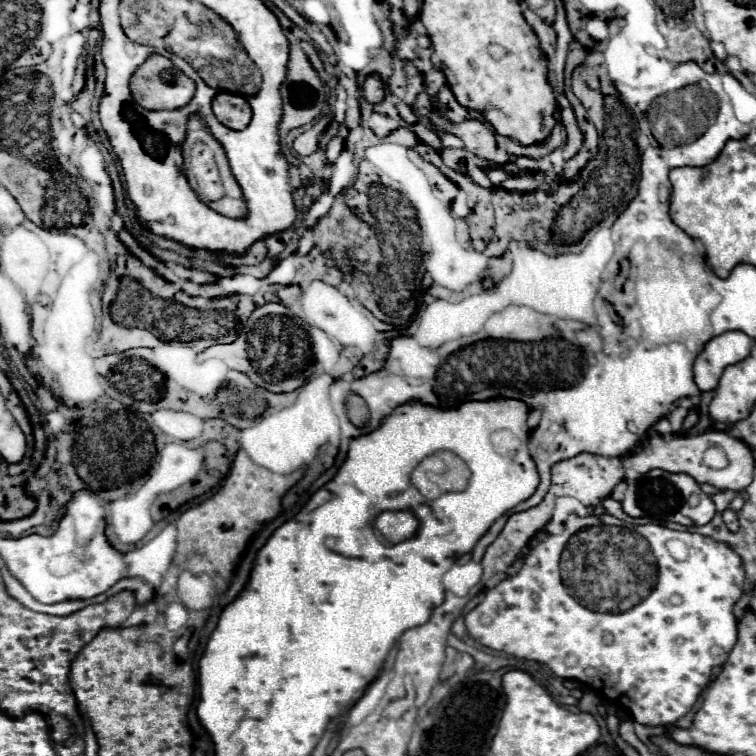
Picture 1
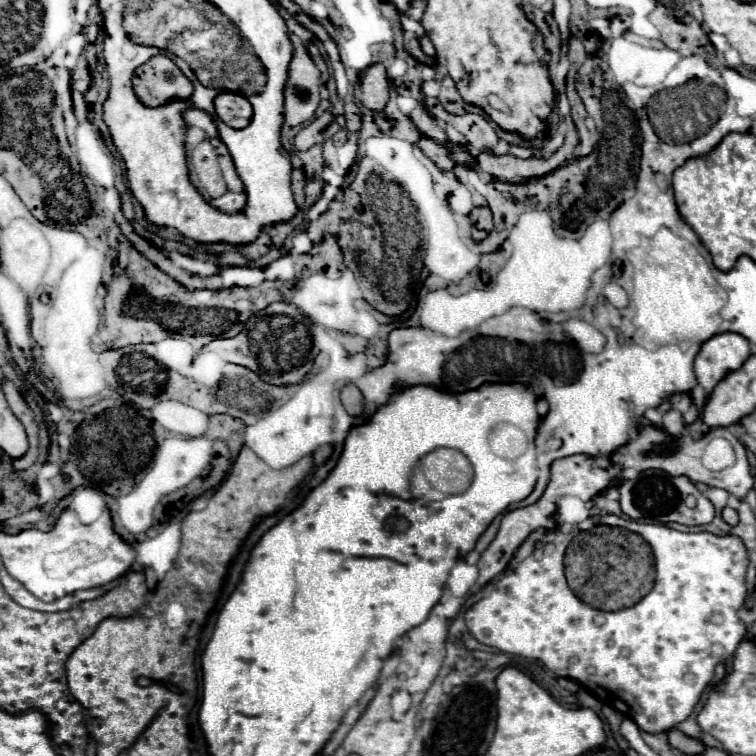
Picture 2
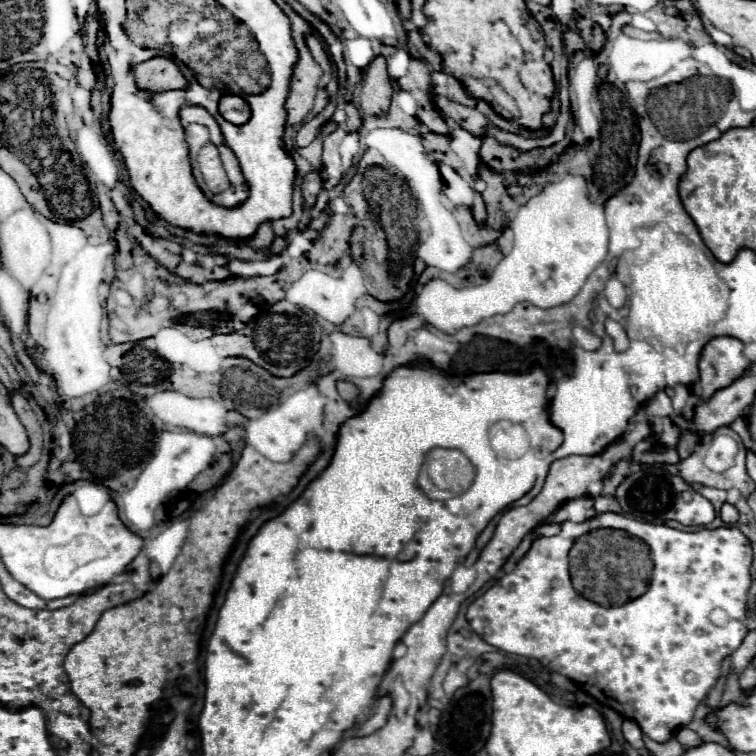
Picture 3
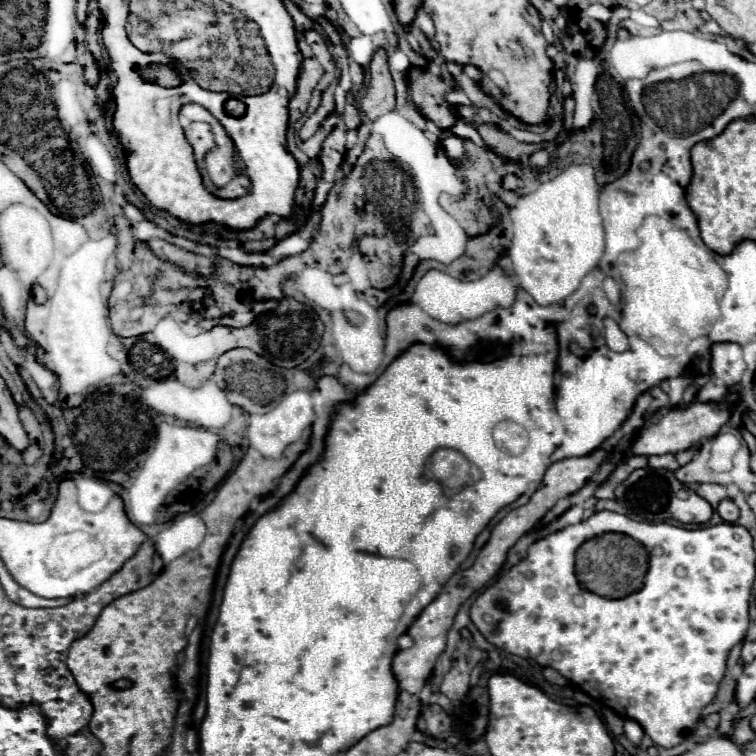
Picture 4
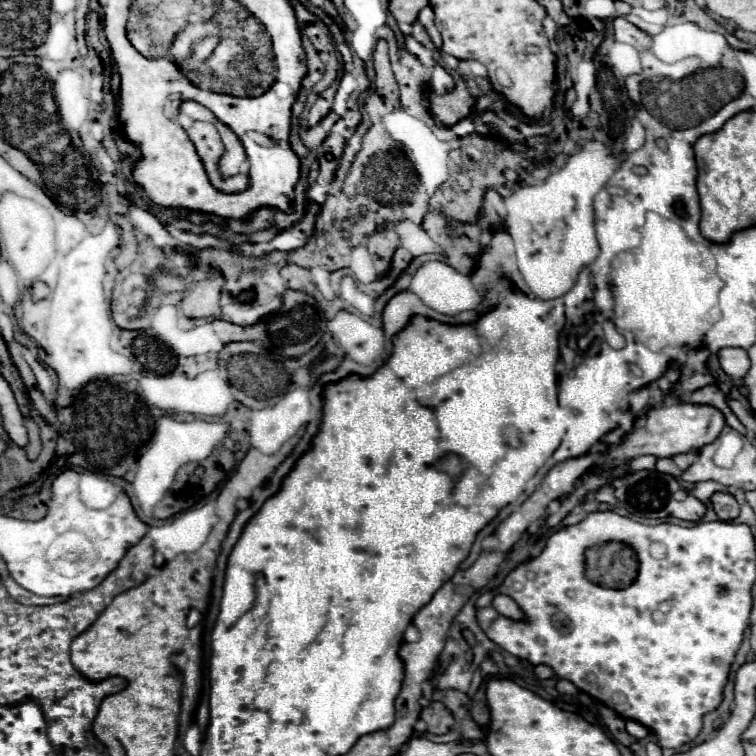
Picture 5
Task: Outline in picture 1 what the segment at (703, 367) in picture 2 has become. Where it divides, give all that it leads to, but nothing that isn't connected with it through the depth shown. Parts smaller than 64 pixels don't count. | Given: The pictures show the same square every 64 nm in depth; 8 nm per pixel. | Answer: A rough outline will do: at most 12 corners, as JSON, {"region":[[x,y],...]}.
{"region":[[744,332],[712,338],[694,362],[694,382],[714,390],[728,364],[744,360]]}

